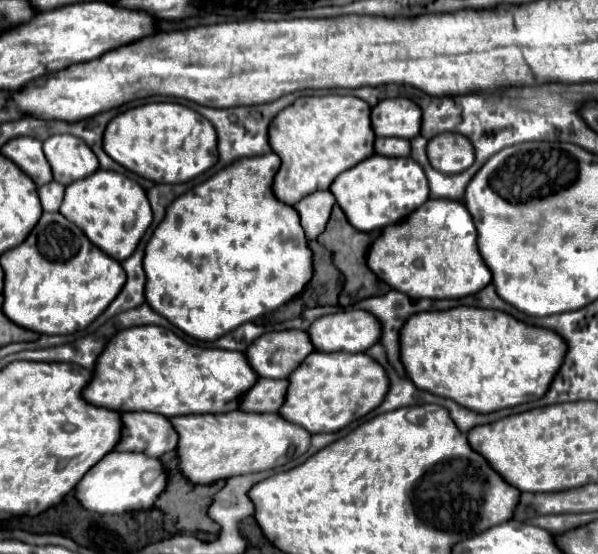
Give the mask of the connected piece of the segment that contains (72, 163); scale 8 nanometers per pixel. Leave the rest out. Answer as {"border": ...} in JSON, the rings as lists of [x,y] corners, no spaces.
{"border":[[[53,135],[43,141],[43,153],[53,169],[53,177],[61,185],[71,185],[73,181],[85,179],[99,169],[95,153],[85,145],[85,141],[73,135]]]}

